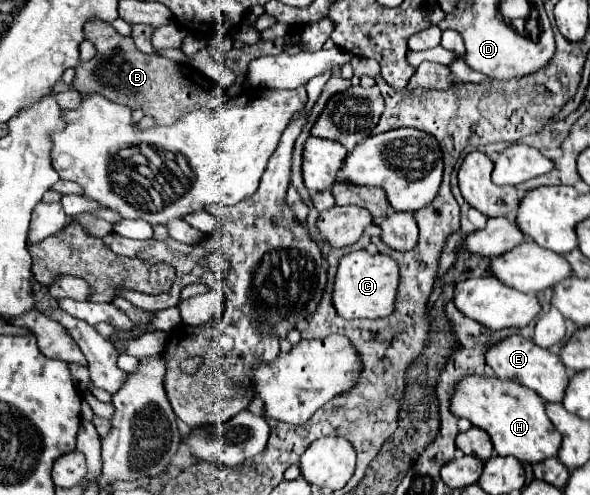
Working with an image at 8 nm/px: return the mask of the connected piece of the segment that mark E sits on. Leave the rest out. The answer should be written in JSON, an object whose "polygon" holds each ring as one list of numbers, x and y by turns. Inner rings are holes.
{"polygon":[[512,335,496,343,494,347,488,349,488,367,496,373,496,377,516,381,524,387,530,387,550,403,562,403,564,399,564,393,568,387,568,373,566,373,564,363,560,363,558,355,544,351,542,347,536,347,536,343,532,343,530,339]]}

